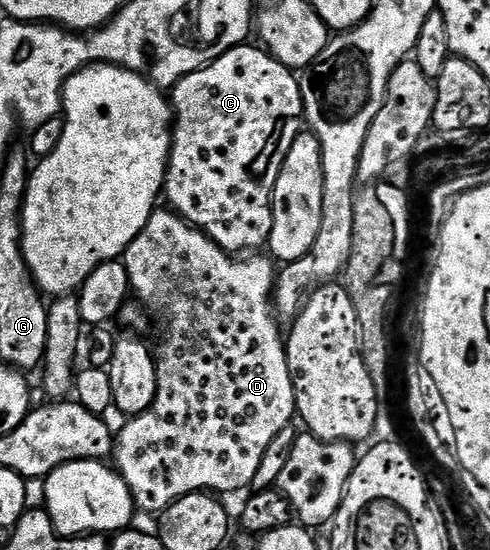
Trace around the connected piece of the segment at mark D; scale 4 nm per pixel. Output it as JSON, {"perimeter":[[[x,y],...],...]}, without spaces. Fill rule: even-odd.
{"perimeter":[[[155,209],[148,224],[144,224],[140,236],[136,236],[132,244],[128,244],[120,259],[126,265],[133,297],[145,307],[153,321],[154,318],[158,321],[158,334],[162,337],[162,343],[156,346],[156,400],[152,400],[152,404],[144,412],[127,417],[123,421],[126,423],[123,424],[122,431],[117,431],[112,455],[113,465],[134,494],[135,507],[139,511],[147,510],[148,513],[154,514],[153,516],[161,515],[163,510],[168,509],[177,498],[182,498],[185,494],[217,492],[222,495],[230,494],[233,490],[242,490],[245,486],[249,487],[260,468],[260,460],[264,460],[264,452],[268,452],[268,444],[272,444],[272,439],[280,433],[280,428],[291,425],[296,418],[294,385],[286,359],[284,330],[278,327],[280,319],[274,309],[275,263],[269,257],[266,259],[258,258],[262,256],[235,256],[229,250],[217,246],[205,231],[190,225],[181,215],[174,213],[173,209],[162,209]]]}

